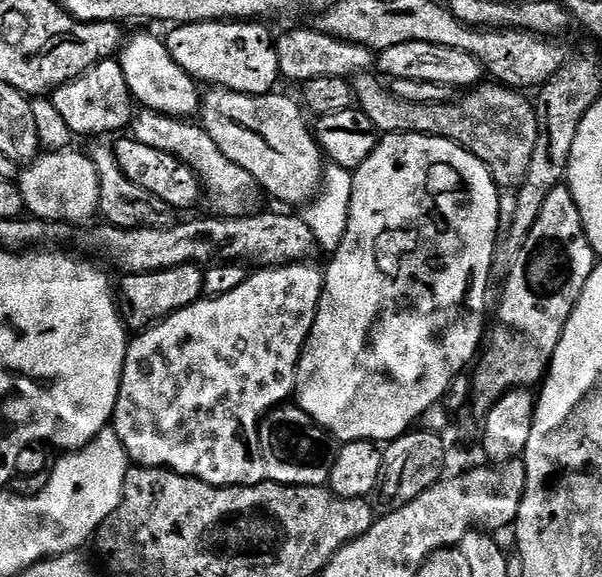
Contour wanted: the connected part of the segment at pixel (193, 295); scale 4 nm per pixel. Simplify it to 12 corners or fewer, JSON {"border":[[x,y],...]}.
{"border":[[202,266],[124,274],[119,311],[142,333],[204,298]]}

